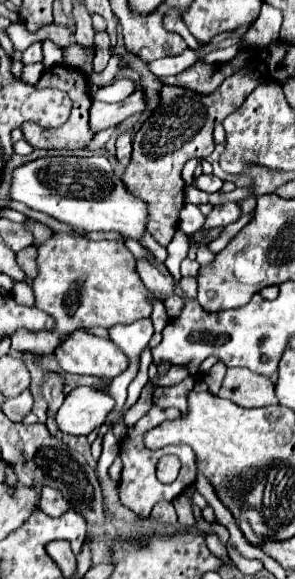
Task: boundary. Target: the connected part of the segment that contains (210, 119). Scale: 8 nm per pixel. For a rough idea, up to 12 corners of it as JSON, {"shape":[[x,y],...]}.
{"shape":[[254,65],[200,95],[162,87],[122,175],[166,247],[184,205],[184,163],[266,77]]}

